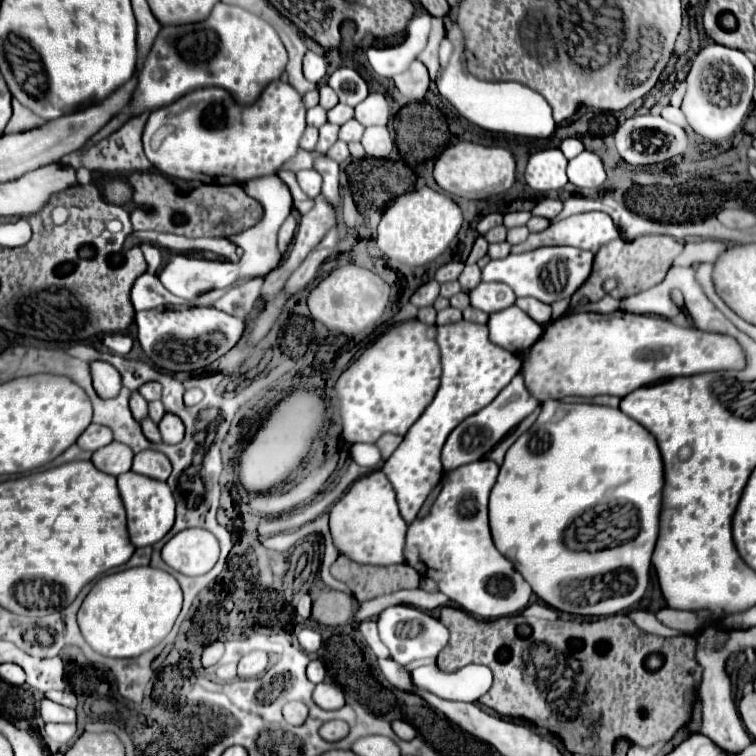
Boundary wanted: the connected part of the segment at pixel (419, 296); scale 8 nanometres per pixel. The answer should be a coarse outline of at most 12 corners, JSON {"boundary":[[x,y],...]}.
{"boundary":[[439,283],[421,285],[411,303],[417,307],[433,305],[439,297]]}

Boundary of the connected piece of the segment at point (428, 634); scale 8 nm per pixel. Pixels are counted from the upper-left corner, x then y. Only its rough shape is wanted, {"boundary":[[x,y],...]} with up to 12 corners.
{"boundary":[[409,605],[377,617],[399,665],[435,659],[449,639],[439,619]]}

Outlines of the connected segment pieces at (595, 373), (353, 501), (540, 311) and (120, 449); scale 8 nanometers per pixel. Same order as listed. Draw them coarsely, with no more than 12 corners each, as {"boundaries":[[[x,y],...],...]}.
{"boundaries":[[[579,311],[523,359],[527,391],[625,397],[743,367],[729,335]],[[383,471],[329,511],[339,555],[403,563],[407,523]],[[533,297],[517,299],[523,309],[539,325],[551,321],[551,307]],[[119,443],[97,449],[93,465],[109,475],[131,469],[133,451]]]}

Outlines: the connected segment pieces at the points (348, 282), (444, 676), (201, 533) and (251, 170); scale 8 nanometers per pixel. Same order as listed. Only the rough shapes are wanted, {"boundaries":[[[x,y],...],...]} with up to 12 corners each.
{"boundaries":[[[357,265],[307,297],[311,317],[353,335],[379,321],[389,285]],[[437,665],[413,671],[413,681],[441,699],[475,703],[493,677],[485,665],[453,673]],[[185,529],[161,549],[183,575],[203,575],[219,559],[211,531]],[[289,83],[247,107],[205,87],[153,111],[143,147],[169,177],[231,185],[297,153]]]}

